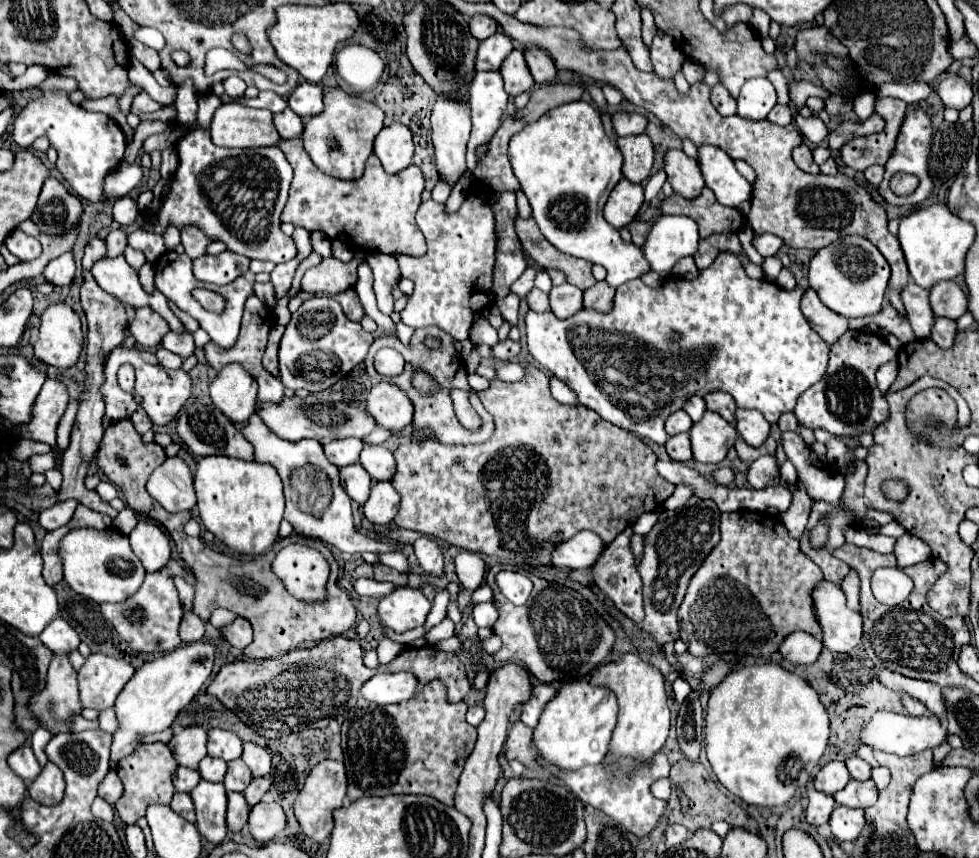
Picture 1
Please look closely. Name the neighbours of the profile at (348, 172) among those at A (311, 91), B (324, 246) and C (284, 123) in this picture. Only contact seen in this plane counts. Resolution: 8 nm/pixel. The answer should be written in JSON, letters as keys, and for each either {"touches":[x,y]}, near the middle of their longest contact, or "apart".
{"A":{"touches":[321,111]},"B":"apart","C":{"touches":[303,128]}}

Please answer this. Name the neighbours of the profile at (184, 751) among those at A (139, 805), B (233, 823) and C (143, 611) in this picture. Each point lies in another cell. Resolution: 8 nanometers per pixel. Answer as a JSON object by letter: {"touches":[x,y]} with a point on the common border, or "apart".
{"A":{"touches":[173,755]},"B":"apart","C":"apart"}

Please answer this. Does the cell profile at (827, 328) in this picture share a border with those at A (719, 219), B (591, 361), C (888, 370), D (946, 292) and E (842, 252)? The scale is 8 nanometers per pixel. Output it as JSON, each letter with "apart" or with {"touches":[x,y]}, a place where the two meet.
{"A":"apart","B":{"touches":[809,323]},"C":"apart","D":"apart","E":{"touches":[826,305]}}

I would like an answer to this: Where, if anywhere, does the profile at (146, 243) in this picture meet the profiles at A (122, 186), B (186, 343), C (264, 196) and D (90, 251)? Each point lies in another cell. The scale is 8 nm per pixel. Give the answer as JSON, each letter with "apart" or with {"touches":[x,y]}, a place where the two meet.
{"A":"apart","B":"apart","C":{"touches":[151,232]},"D":"apart"}

